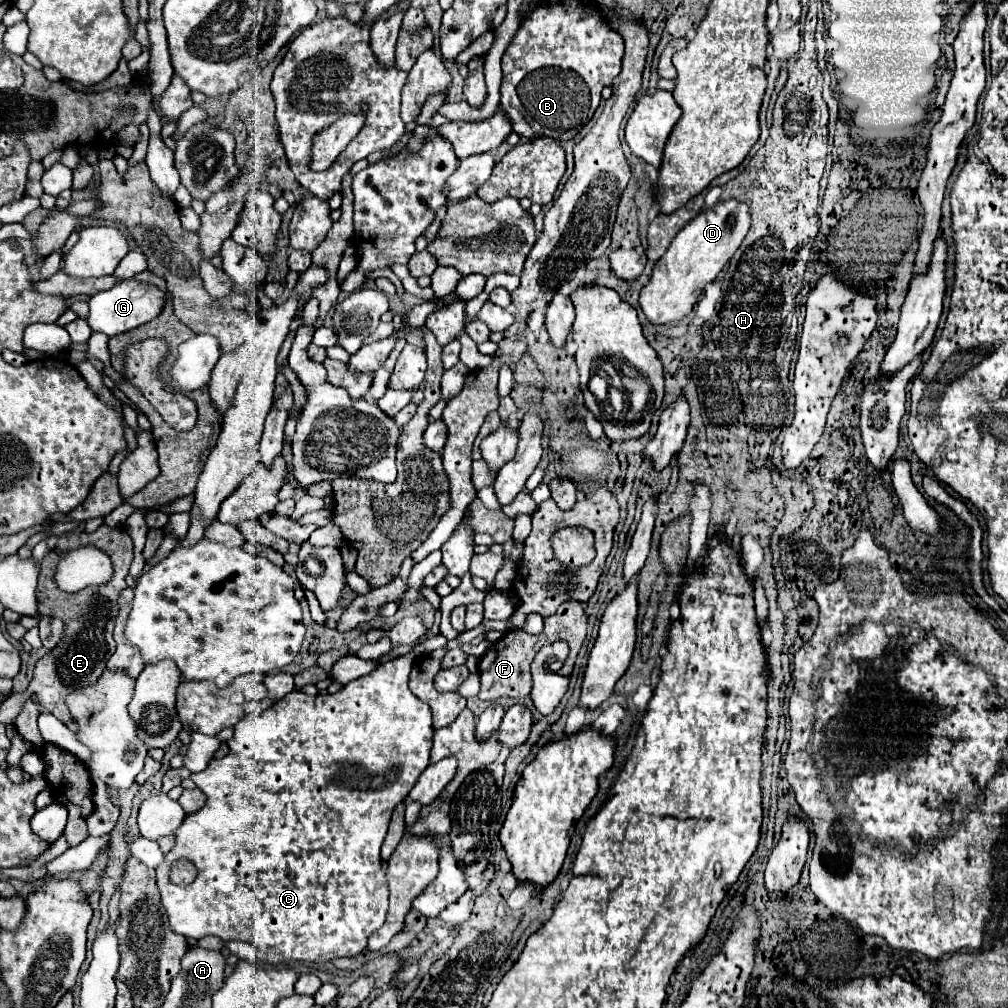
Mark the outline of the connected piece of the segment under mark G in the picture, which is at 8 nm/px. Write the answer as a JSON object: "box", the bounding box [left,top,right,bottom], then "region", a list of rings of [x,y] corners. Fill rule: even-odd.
{"box":[88,278,166,338],"region":[[[132,278],[132,280],[118,280],[110,290],[96,292],[88,302],[90,302],[88,324],[92,326],[94,332],[104,332],[112,338],[116,334],[134,330],[134,328],[150,322],[152,318],[156,318],[164,310],[166,294],[152,284],[138,282]]]}

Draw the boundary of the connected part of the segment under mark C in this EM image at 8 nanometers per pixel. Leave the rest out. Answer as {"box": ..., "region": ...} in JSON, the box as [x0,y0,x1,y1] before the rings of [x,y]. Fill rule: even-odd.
{"box":[156,644,434,964],"region":[[[418,644],[412,647],[410,654],[390,660],[386,664],[380,664],[374,672],[358,680],[352,680],[336,694],[306,696],[294,690],[292,694],[288,694],[288,698],[282,698],[280,702],[270,706],[266,712],[262,712],[258,726],[252,726],[252,716],[242,718],[234,726],[232,740],[228,740],[230,752],[224,758],[210,760],[204,772],[190,776],[194,784],[206,794],[206,804],[198,812],[188,814],[184,822],[178,826],[178,830],[174,830],[174,838],[176,838],[174,848],[168,854],[164,854],[164,862],[156,868],[162,904],[168,912],[170,926],[172,930],[176,930],[176,934],[182,934],[194,940],[200,940],[204,936],[218,936],[224,942],[246,940],[256,946],[258,960],[268,962],[268,964],[280,964],[280,962],[290,962],[290,960],[330,962],[342,956],[356,956],[366,948],[368,936],[384,924],[386,910],[388,910],[388,888],[386,888],[380,848],[388,830],[390,816],[394,808],[406,800],[420,772],[430,764],[430,748],[432,748],[432,734],[434,734],[432,712],[430,712],[430,706],[424,704],[420,698],[416,698],[408,688],[408,674],[414,664],[416,646]],[[182,858],[194,862],[198,868],[196,880],[188,886],[176,886],[168,880],[172,862],[182,860]]]}

